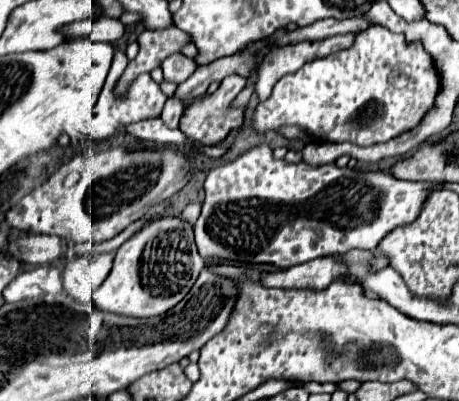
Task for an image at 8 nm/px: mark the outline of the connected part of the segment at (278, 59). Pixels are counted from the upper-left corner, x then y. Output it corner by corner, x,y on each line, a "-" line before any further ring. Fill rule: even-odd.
335,35
321,41
301,41
297,45
281,45
271,47
257,69
257,81
255,81
255,93
261,101
265,101
271,95
273,85
287,73
293,73
301,69
307,61
347,49
347,45
353,43
353,35

